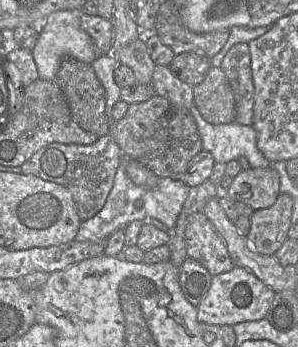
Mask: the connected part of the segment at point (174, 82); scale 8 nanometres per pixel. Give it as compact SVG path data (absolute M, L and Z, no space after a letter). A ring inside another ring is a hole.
M155 66L152 85L156 95L168 99L179 108L190 111L192 106L195 106L193 87L181 81L169 66Z

